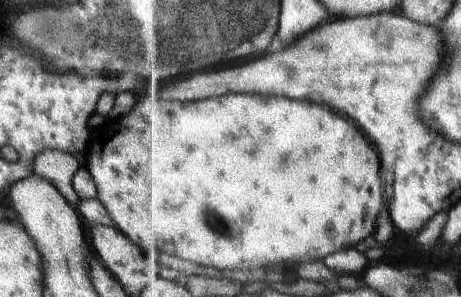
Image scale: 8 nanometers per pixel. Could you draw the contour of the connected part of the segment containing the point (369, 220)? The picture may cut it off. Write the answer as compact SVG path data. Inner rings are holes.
M149 93L126 100L115 116L106 119L101 125L90 130L90 140L85 151L85 167L90 171L95 182L96 197L107 210L114 227L124 236L129 237L147 255L161 255L170 264L181 258L209 268L222 270L255 270L255 268L277 268L289 262L298 265L324 261L335 252L355 248L377 230L379 216L385 208L383 196L383 176L381 176L381 158L365 134L359 130L353 120L333 112L331 108L297 102L291 98L259 98L263 95L233 94L233 96L215 97L201 102L181 102L157 98Z

